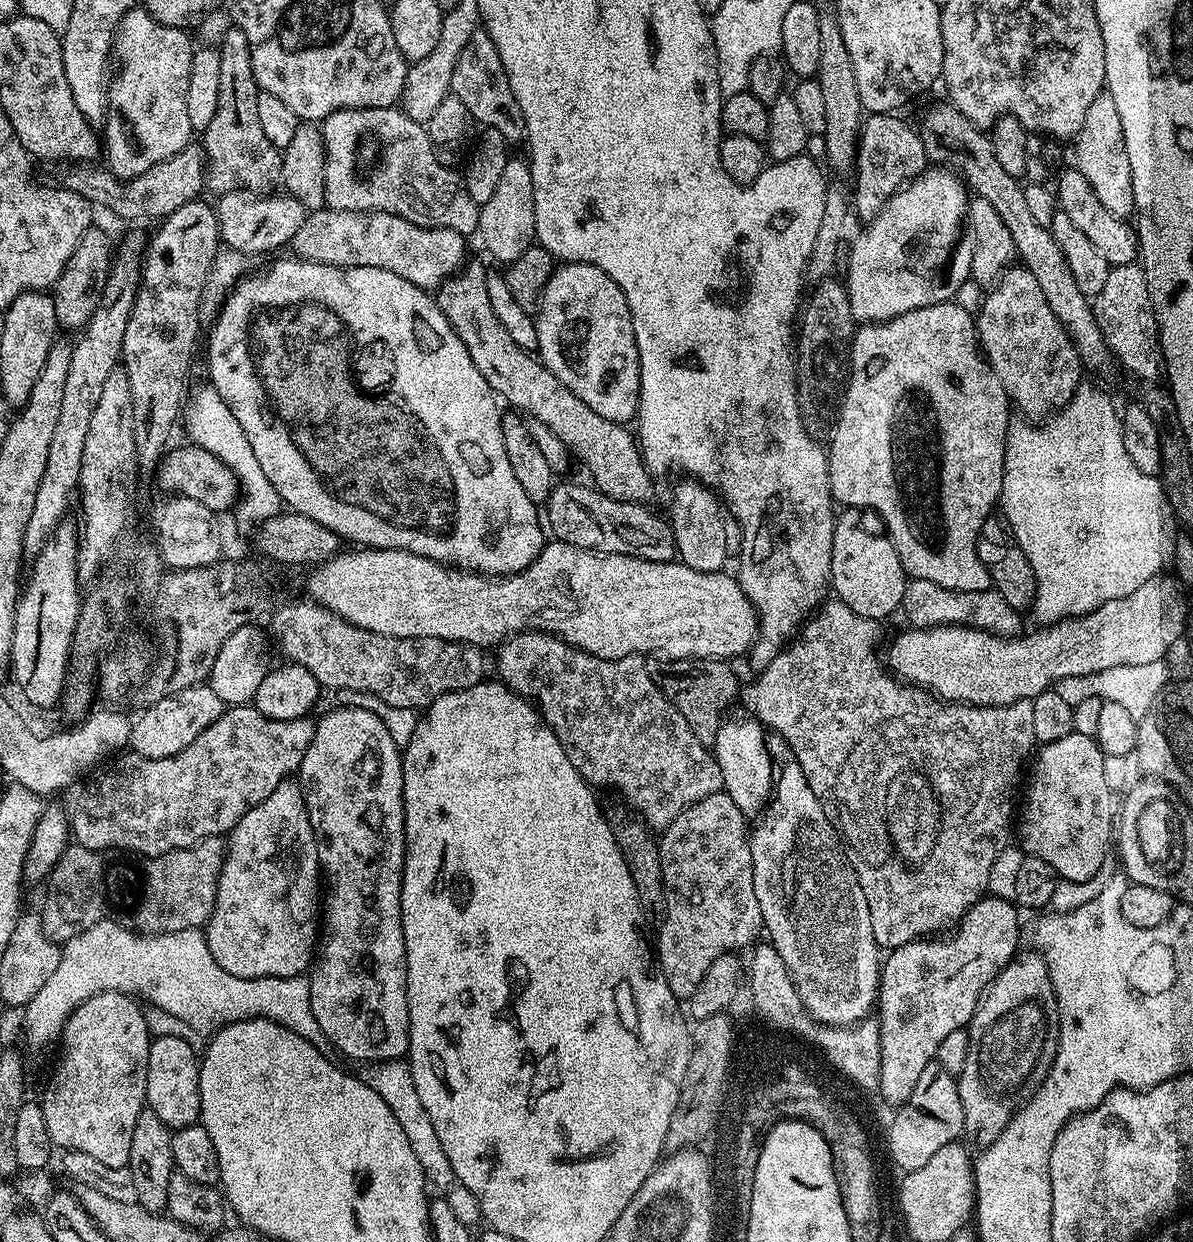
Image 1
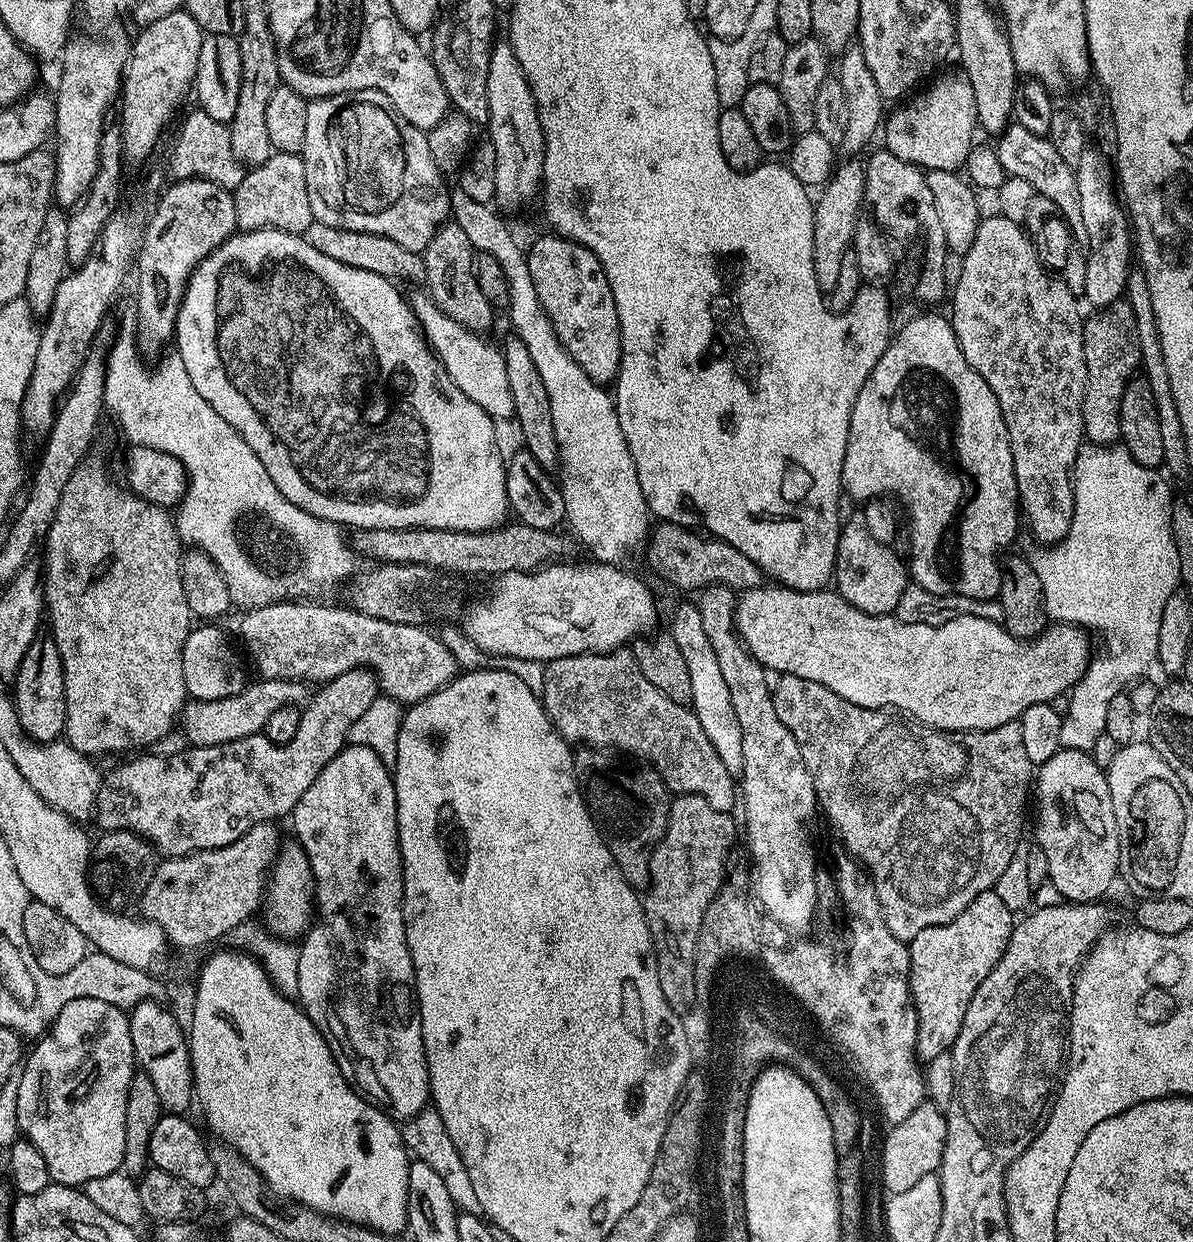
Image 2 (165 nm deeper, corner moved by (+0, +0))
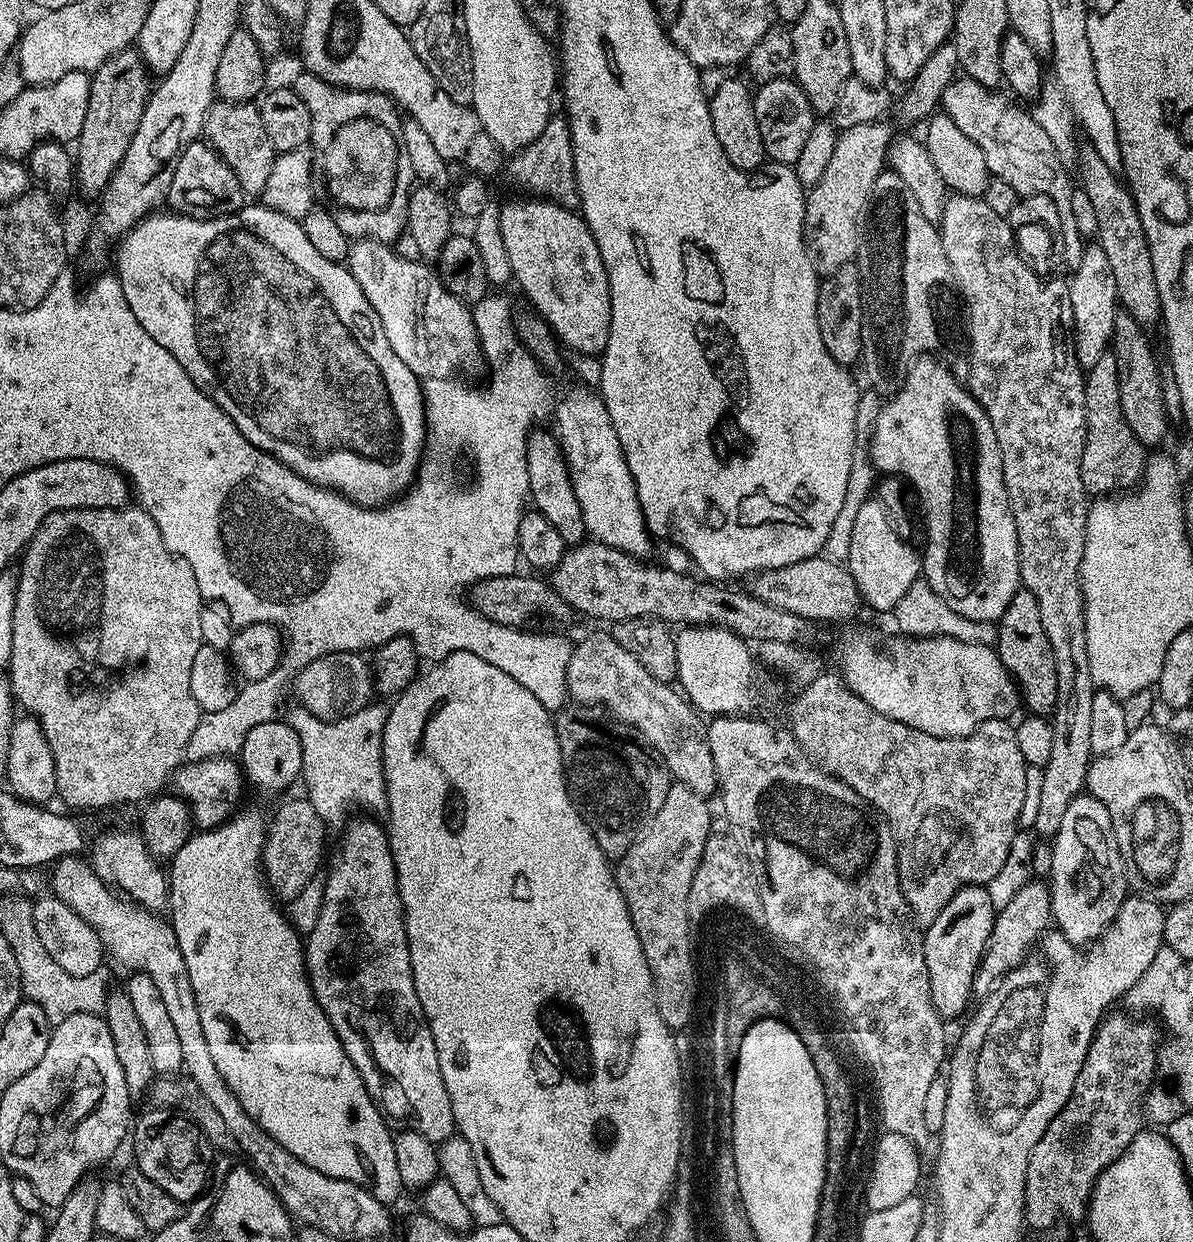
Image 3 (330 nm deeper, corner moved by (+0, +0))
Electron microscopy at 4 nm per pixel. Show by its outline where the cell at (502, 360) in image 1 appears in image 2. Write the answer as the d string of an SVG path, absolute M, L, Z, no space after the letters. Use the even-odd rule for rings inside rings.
M445 222L430 238L422 253L425 262L425 278L423 283L426 291L434 303L443 312L450 314L454 322L466 326L471 332L483 333L484 328L492 324L494 309L490 302L486 302L482 290L476 281L476 265L474 263L474 249L470 238L466 238L466 230L455 222Z

